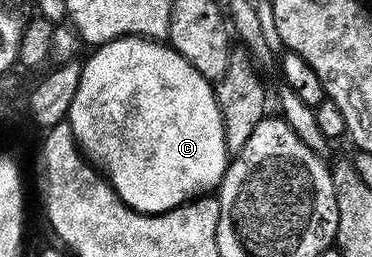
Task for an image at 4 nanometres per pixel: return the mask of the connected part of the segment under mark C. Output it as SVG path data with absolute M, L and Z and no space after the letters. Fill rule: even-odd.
M124 36L122 40L111 40L107 44L100 44L94 49L95 52L88 60L82 61L83 73L81 82L77 86L77 94L73 94L73 102L67 111L66 123L70 124L75 141L79 144L79 151L87 157L88 164L94 166L107 177L108 182L115 187L115 193L123 199L128 206L137 212L144 212L155 216L159 212L168 212L177 206L194 200L200 196L214 193L223 176L227 172L229 153L225 146L225 130L221 110L215 101L215 89L212 81L206 80L177 50L163 42L156 42L137 36Z

